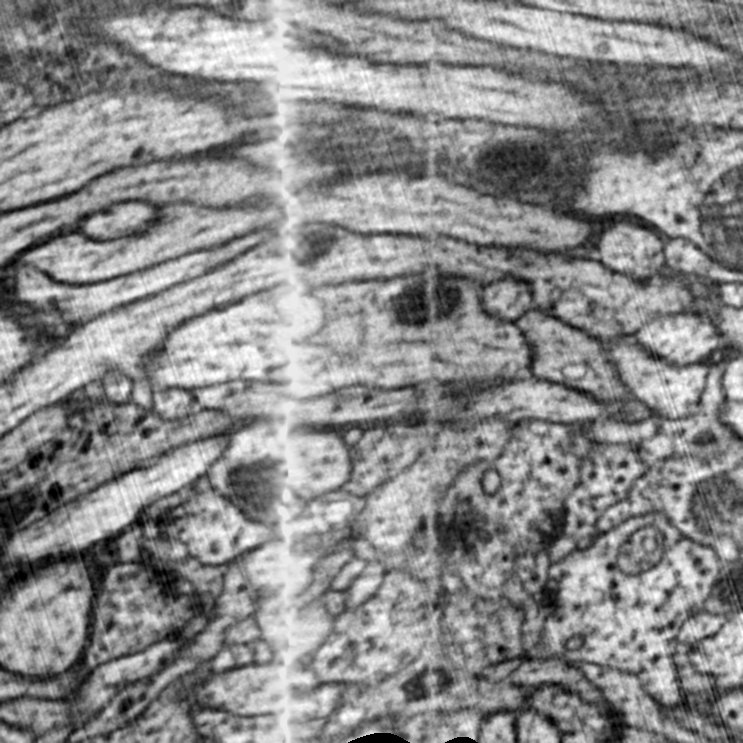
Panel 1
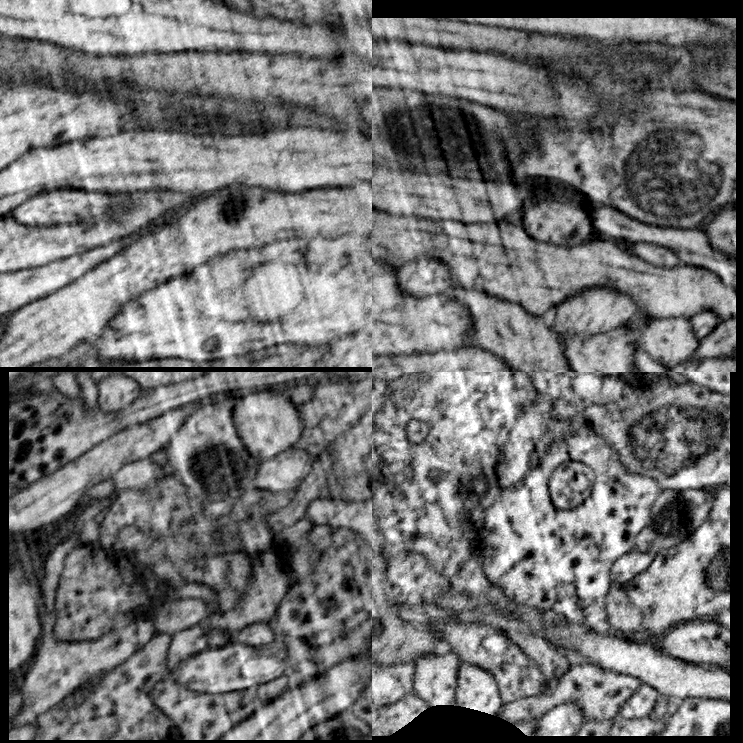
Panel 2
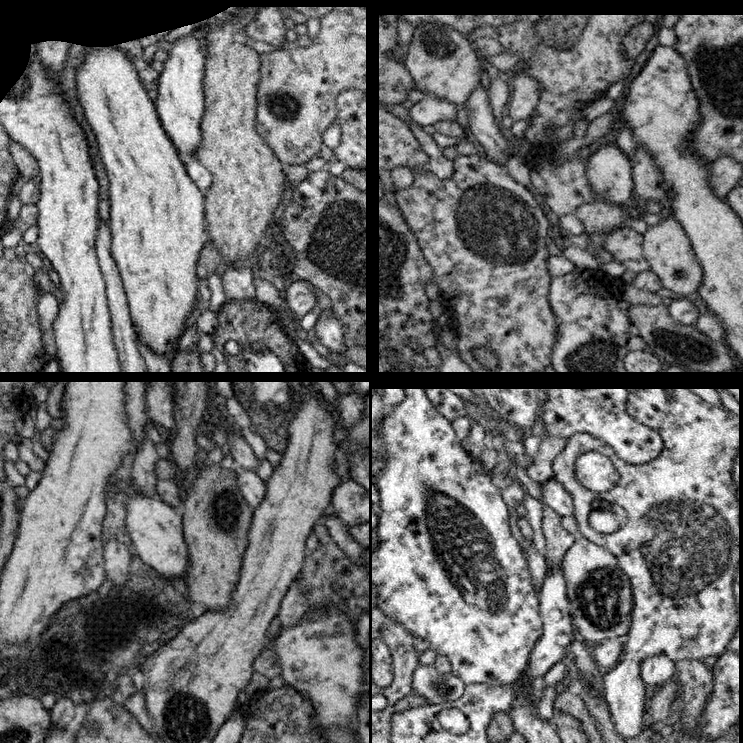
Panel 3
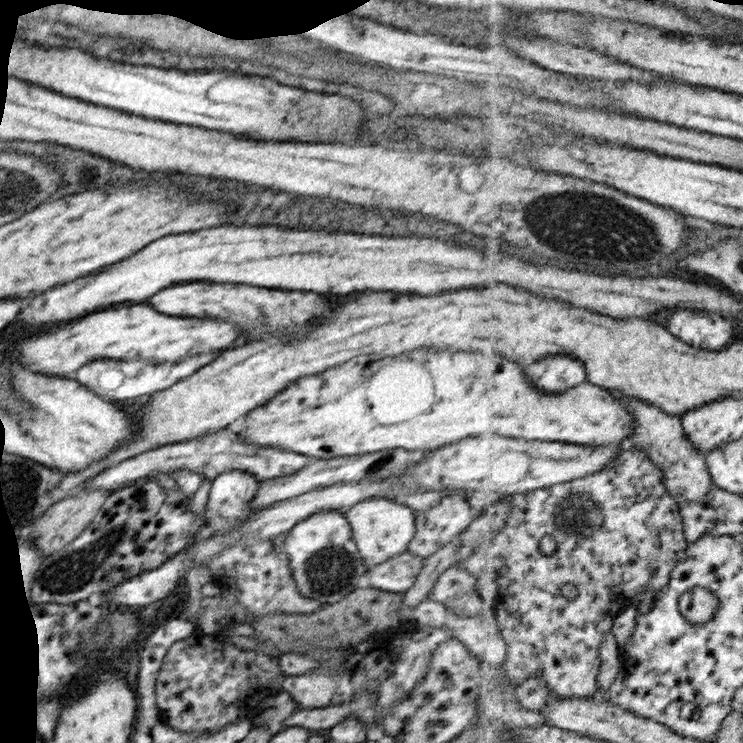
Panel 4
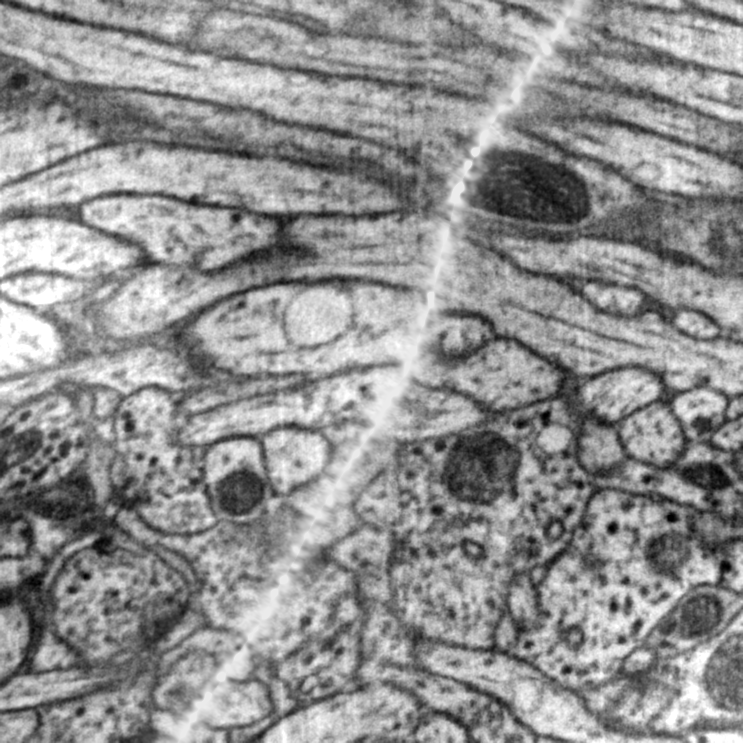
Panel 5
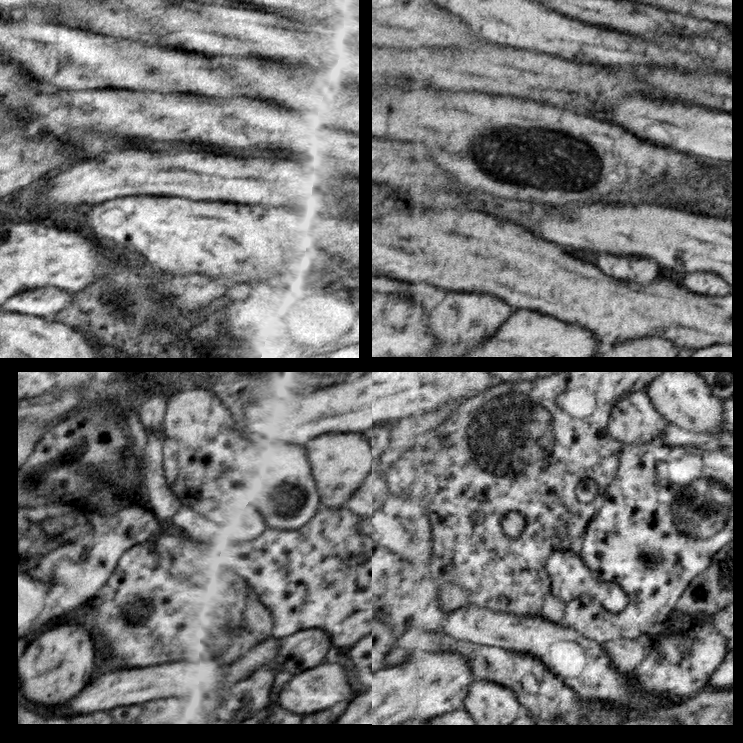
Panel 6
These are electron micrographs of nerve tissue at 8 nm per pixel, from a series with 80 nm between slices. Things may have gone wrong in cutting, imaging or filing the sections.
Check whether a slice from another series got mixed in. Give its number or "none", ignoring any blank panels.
3

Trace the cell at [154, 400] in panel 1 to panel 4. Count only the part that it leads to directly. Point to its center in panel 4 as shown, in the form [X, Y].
[232, 490]

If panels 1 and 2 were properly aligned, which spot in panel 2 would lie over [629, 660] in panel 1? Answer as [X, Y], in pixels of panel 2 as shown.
[563, 599]

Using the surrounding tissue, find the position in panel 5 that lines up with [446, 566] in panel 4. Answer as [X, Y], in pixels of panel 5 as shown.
[342, 509]

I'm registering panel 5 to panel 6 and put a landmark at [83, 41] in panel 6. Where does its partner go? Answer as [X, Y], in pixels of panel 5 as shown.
[92, 35]

